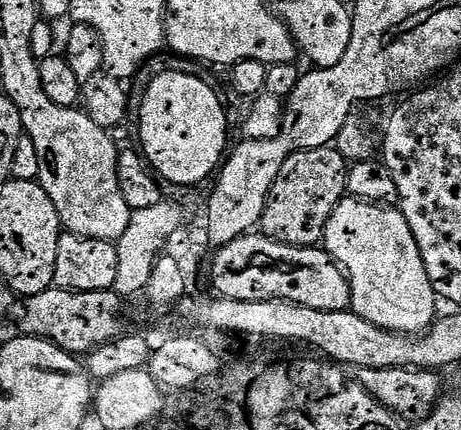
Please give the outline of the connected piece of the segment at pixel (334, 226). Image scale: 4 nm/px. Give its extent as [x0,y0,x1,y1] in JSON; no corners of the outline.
[324,195,440,334]

